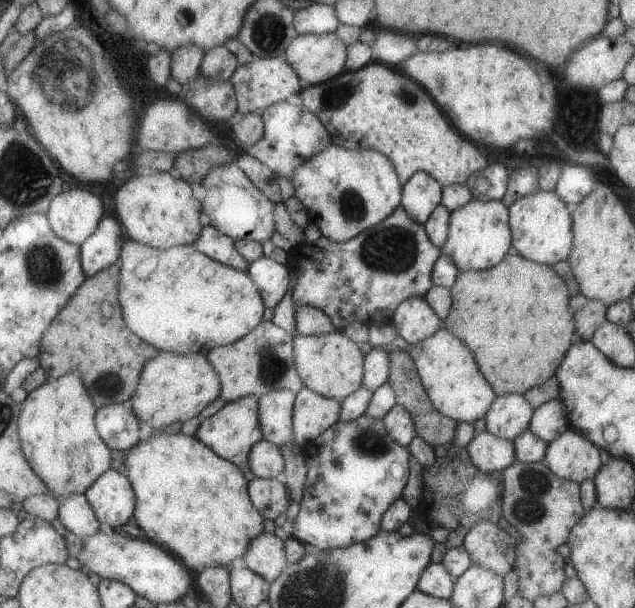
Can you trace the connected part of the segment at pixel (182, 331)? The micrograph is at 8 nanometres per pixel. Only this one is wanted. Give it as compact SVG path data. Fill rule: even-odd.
M128 240L122 249L122 280L120 281L123 312L127 325L144 341L160 351L185 355L232 345L252 333L263 321L267 309L262 291L247 272L234 269L195 249L193 244L170 249L157 249L139 241Z

